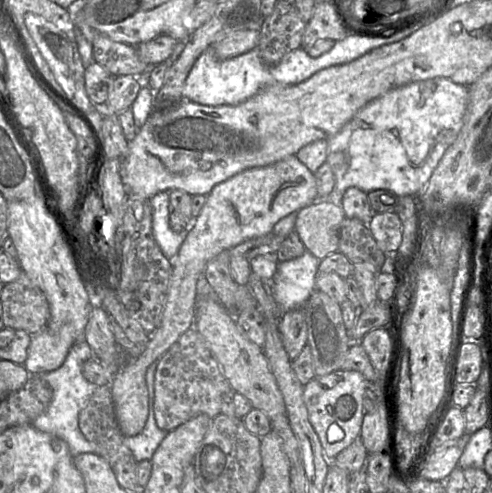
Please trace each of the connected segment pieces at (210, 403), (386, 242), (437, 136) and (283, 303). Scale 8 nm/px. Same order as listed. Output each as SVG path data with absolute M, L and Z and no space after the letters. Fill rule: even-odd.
M192 326L188 330L186 330L184 332L184 334L182 334L179 337L179 339L159 358L157 369L155 372L155 379L154 379L153 408L154 408L154 415L155 415L156 424L162 430L171 431L171 430L177 428L178 426L180 426L181 424L187 422L188 420L190 420L190 419L192 419L195 416L200 415L200 414L206 414L211 419L213 419L216 415L218 415L220 413L223 393L225 393L226 391L231 391L231 387L230 387L229 383L227 382L227 380L225 379L217 360L212 355L212 353L209 350L203 337L195 329L195 327Z
M394 212L375 213L368 227L377 246L387 254L395 254L402 241L402 223Z
M436 77L393 88L367 103L337 134L328 139L326 162L335 175L335 186L328 198L319 200L338 201L341 204L349 187L360 188L366 193L385 189L399 197L418 197L446 150L457 139L464 123L468 98L468 86L456 84L444 77Z
M308 250L301 256L278 264L271 280L273 297L281 314L302 308L316 289L319 260Z

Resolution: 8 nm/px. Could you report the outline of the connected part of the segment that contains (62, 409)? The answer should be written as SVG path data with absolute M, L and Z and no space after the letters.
M81 338L73 344L65 361L58 369L42 374L32 374L40 375L53 390L52 401L48 409L37 417L32 425L37 430L50 433L64 440L73 457L82 453L96 454L96 445L88 441L79 428L79 413L98 387L98 385L86 380L82 373L84 362L93 357L89 344L84 338Z

